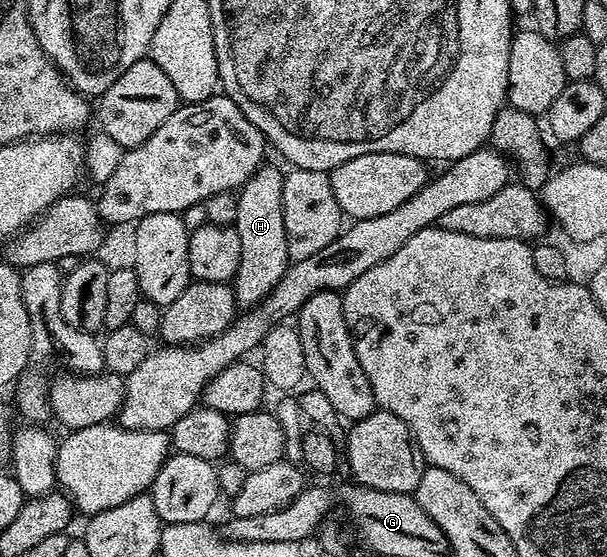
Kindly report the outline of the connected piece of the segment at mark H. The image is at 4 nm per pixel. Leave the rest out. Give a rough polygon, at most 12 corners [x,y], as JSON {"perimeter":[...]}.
{"perimeter":[[258,167],[237,191],[235,302],[250,309],[289,266],[284,172]]}

